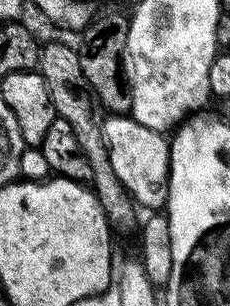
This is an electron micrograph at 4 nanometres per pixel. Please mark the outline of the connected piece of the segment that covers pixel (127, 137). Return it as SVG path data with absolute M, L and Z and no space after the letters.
M124 114L103 117L100 129L108 148L108 160L116 176L120 176L120 184L124 184L124 188L129 190L131 195L142 194L144 205L154 206L150 208L165 207L170 168L170 143L167 135L160 130L144 128L144 124Z

